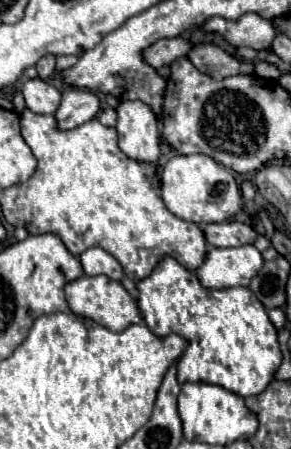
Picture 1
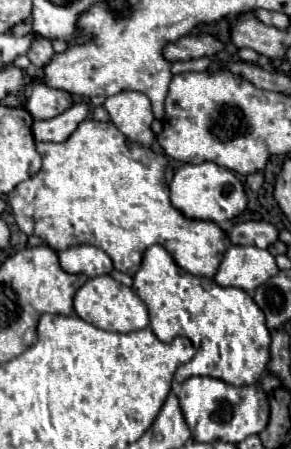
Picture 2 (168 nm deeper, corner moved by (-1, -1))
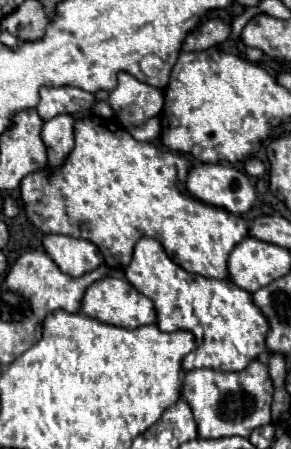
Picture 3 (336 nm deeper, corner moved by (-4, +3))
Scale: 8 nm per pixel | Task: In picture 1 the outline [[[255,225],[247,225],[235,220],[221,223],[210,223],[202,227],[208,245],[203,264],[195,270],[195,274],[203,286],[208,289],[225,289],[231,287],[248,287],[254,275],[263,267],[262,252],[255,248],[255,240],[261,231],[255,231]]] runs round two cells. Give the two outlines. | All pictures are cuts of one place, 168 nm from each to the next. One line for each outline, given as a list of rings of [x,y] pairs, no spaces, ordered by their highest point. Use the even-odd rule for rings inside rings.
[[[235,220],[221,223],[210,223],[202,227],[206,244],[220,248],[240,247],[240,245],[255,244],[261,231],[255,231],[255,225],[247,225]]]
[[[254,244],[228,248],[208,246],[205,260],[195,274],[208,289],[248,287],[263,264],[262,252]]]

